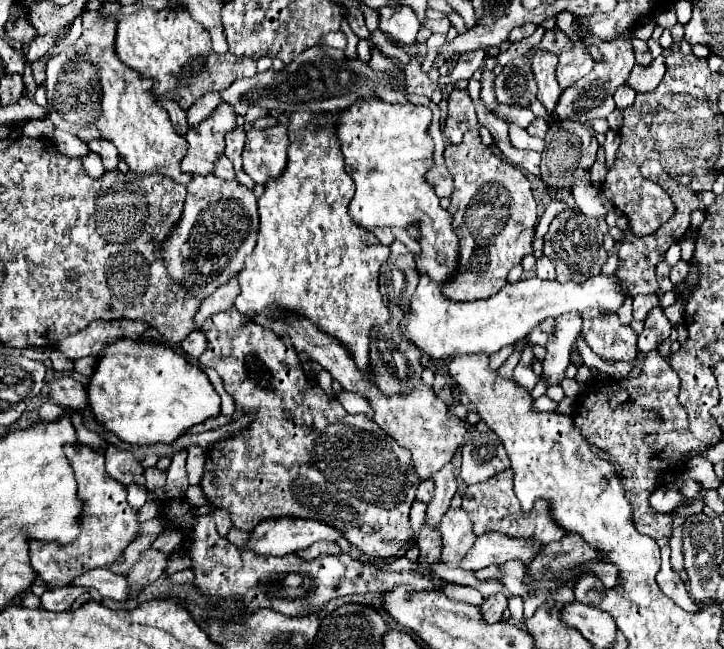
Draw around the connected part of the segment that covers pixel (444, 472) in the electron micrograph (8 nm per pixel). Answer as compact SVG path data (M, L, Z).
M447 463L443 469L439 469L433 477L435 483L435 495L433 501L429 503L427 509L427 523L439 523L439 519L445 515L445 511L449 509L449 503L457 491L457 475L455 475L455 465Z

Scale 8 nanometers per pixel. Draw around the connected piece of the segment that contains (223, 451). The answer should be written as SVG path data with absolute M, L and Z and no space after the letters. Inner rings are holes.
M235 307L209 317L201 325L201 331L207 337L209 347L199 357L199 363L203 367L213 367L219 373L225 391L235 399L237 409L255 413L255 421L249 427L209 447L201 481L201 489L209 503L227 509L239 531L251 531L263 519L271 517L323 521L343 533L349 545L361 555L373 559L389 559L405 543L413 541L409 511L419 487L419 475L415 475L409 449L401 447L367 415L349 415L335 397L331 403L325 391L301 373L301 361L295 347L289 343L285 345L285 341L267 327L251 323Z

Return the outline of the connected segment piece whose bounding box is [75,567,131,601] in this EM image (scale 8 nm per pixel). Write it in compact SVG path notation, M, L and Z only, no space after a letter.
M97 567L95 571L87 571L87 575L75 579L75 585L93 587L103 597L111 597L115 601L127 601L131 597L131 585L127 583L127 577L119 577L111 573L107 567Z

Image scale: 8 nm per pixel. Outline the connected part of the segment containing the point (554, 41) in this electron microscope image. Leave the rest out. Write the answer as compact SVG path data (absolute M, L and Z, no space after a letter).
M549 29L541 43L537 45L537 49L555 53L559 57L557 63L557 81L563 89L575 85L581 77L585 77L595 61L589 53L585 53L585 49L581 45L575 45L563 31L559 29Z

